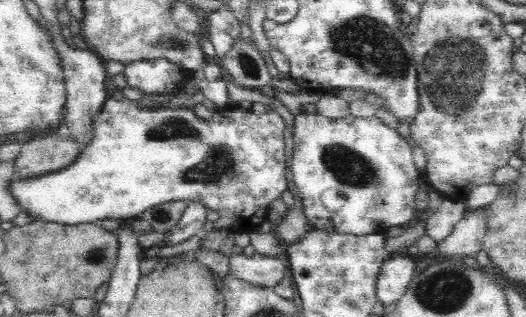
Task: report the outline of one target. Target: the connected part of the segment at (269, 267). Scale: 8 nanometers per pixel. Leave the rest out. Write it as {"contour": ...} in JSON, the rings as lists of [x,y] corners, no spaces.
{"contour":[[[233,253],[228,258],[229,276],[252,286],[272,288],[288,273],[283,256],[267,258],[255,253],[247,258],[246,255]]]}

